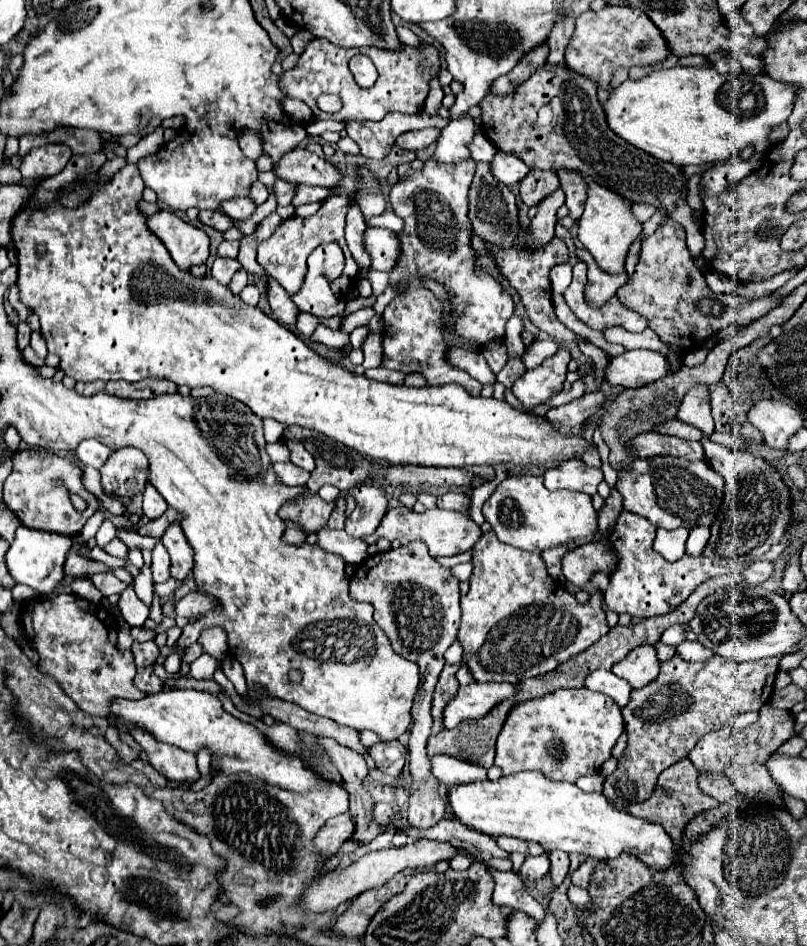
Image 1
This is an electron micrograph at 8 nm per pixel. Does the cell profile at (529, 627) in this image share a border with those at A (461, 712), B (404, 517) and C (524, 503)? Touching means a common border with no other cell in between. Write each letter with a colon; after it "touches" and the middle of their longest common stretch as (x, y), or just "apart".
A: touches (494, 681)
B: touches (477, 541)
C: touches (513, 546)

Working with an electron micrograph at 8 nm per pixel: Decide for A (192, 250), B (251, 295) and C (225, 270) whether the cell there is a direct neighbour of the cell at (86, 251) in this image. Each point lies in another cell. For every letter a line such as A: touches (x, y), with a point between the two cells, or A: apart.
A: touches (165, 246)
B: touches (246, 302)
C: touches (218, 282)

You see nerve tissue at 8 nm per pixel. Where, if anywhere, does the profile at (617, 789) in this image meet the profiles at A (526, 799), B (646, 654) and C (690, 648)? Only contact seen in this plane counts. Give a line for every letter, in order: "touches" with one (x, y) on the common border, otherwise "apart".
A: touches (610, 802)
B: touches (652, 680)
C: touches (693, 661)

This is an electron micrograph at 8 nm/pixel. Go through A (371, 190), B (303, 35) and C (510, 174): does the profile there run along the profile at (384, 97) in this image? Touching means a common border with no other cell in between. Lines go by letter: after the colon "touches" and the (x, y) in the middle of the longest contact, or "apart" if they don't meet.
A: apart
B: touches (307, 45)
C: apart

